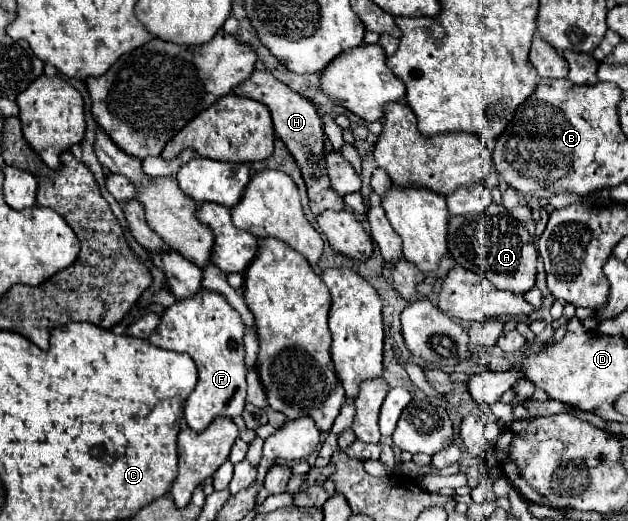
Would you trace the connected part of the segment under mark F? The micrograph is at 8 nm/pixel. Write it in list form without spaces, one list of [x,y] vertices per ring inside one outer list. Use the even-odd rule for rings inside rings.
[[[201,289],[201,293],[195,297],[173,303],[163,313],[159,329],[155,329],[155,333],[149,337],[155,347],[183,351],[197,365],[199,381],[185,403],[185,423],[195,433],[205,431],[217,417],[235,419],[243,415],[247,373],[243,359],[243,333],[245,325],[241,321],[241,315],[219,293]]]

